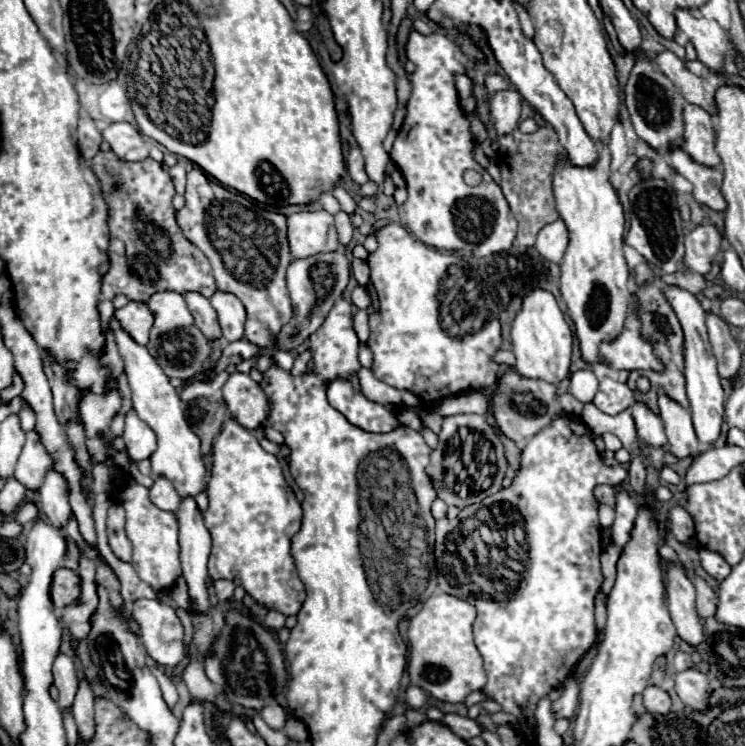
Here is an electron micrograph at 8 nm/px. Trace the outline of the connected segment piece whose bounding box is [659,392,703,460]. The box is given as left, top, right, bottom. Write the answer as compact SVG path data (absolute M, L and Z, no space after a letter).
M659 392L659 410L661 410L661 420L665 424L667 440L669 440L669 452L679 460L697 456L703 448L693 430L689 410L681 408L677 402L673 402L669 396L661 392Z

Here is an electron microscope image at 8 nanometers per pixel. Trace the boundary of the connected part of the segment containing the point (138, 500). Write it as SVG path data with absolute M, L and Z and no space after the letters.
M129 480L127 486L121 486L117 492L117 502L125 508L127 524L125 532L133 544L133 568L137 576L147 582L155 592L167 592L177 578L181 576L181 560L179 560L179 526L173 512L159 510L149 500L149 490L137 486L135 480Z

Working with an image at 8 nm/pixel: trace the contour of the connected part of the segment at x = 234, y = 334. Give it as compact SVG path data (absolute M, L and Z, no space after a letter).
M215 292L211 296L211 306L217 310L219 316L219 326L223 330L223 338L227 342L241 340L245 330L245 308L239 298L227 292Z

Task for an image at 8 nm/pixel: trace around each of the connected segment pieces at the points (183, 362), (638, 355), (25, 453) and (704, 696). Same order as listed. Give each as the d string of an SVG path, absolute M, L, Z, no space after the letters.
M155 292L149 302L149 310L155 316L155 324L151 328L151 338L147 344L149 354L159 362L159 366L165 370L169 378L181 378L189 380L193 374L199 374L209 358L209 344L207 338L201 334L201 330L195 326L191 312L187 310L187 304L181 294L177 292Z
M633 296L633 310L625 320L623 332L611 342L601 342L599 356L605 360L605 366L611 370L661 370L663 368L657 362L651 344L641 338L639 318L635 314L635 296Z
M29 430L27 442L21 450L21 456L17 460L17 468L15 468L13 476L23 486L37 490L43 484L45 470L49 468L51 462L53 462L53 458L49 458L49 452L45 450L45 446L41 446L41 436L37 434L37 430Z
M689 668L683 672L673 672L671 678L675 682L675 692L685 706L695 710L707 710L709 678L703 672Z

